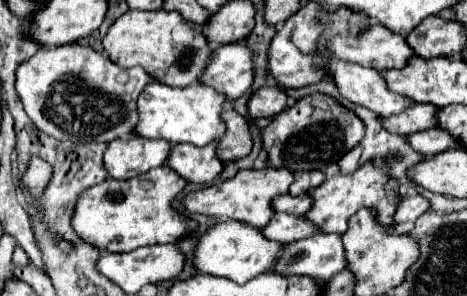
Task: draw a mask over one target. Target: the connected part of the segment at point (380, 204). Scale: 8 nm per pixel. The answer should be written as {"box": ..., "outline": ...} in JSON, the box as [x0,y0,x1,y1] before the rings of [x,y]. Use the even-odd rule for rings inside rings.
{"box":[304,163,400,235],"outline":[[[366,163],[364,167],[356,169],[350,175],[342,175],[336,173],[334,177],[324,179],[322,185],[318,185],[316,189],[308,189],[308,193],[312,195],[312,207],[308,211],[308,215],[304,215],[304,219],[308,219],[310,223],[316,223],[316,227],[320,229],[320,233],[338,233],[342,235],[348,227],[348,219],[350,215],[354,215],[360,209],[372,209],[376,213],[376,219],[380,225],[390,225],[396,205],[400,201],[398,195],[394,193],[386,193],[384,191],[384,183],[390,177],[386,173],[382,173],[378,167],[374,167],[372,163]]]}

